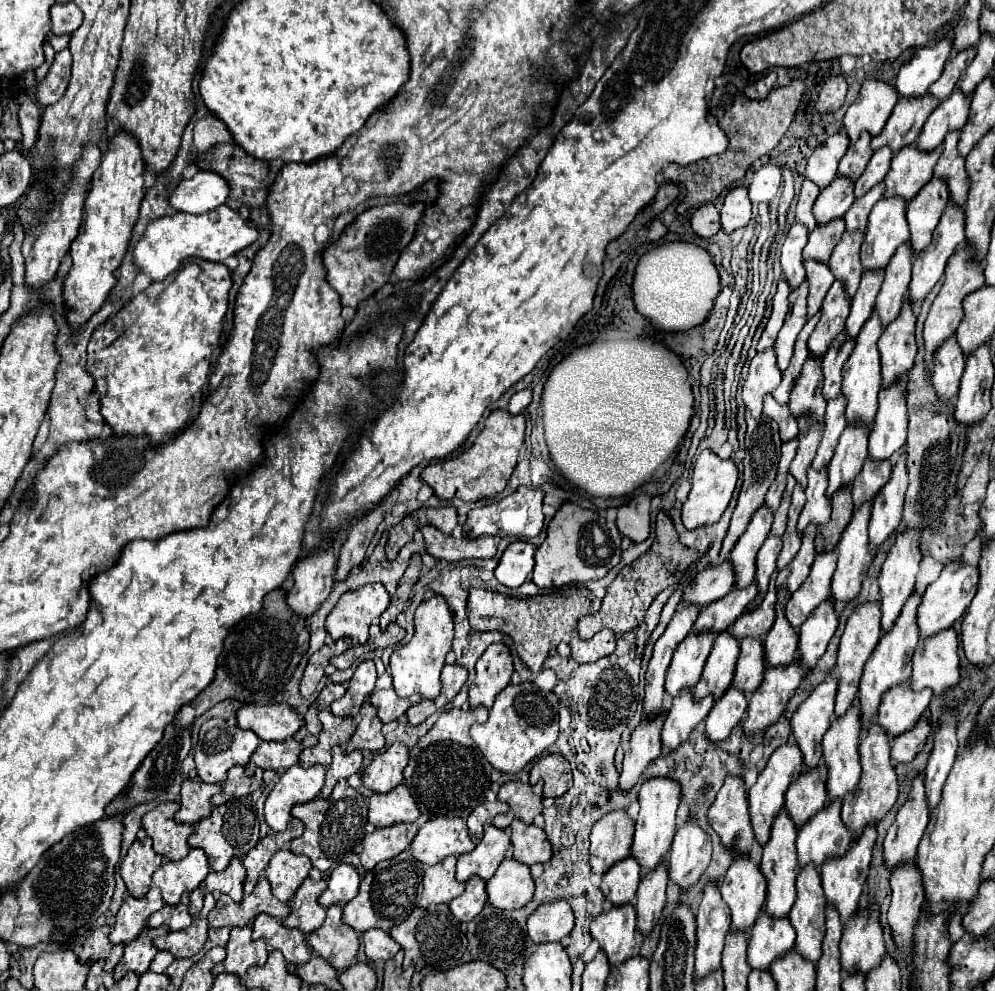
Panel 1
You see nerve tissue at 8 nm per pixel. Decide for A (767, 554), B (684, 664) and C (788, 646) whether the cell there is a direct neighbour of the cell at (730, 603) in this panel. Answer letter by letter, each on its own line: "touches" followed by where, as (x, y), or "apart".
A: touches (755, 596)
B: touches (704, 632)
C: apart

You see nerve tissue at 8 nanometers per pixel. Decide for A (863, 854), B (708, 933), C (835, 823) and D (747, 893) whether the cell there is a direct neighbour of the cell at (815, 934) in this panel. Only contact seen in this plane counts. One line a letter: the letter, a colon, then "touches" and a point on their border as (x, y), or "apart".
A: touches (822, 889)
B: apart
C: touches (809, 865)
D: apart

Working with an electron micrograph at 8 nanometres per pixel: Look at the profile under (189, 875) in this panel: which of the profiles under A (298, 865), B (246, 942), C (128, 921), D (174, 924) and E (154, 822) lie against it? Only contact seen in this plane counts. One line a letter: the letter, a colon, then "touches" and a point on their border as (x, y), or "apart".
A: apart
B: apart
C: touches (160, 892)
D: touches (179, 900)
E: touches (180, 859)

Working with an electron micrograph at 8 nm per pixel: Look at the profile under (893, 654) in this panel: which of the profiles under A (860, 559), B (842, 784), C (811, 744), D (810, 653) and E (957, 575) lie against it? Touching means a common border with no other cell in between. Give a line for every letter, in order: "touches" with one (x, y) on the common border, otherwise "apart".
A: apart
B: touches (859, 718)
C: apart
D: apart
E: touches (915, 618)

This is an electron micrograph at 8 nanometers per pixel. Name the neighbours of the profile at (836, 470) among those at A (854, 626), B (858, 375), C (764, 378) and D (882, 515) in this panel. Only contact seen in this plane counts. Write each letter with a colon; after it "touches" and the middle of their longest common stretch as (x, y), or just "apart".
A: apart
B: touches (860, 424)
C: apart
D: apart

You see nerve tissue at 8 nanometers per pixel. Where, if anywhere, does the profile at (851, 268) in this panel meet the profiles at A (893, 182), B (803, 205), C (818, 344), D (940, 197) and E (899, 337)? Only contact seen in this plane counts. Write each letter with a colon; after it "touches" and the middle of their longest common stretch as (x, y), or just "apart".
A: apart
B: apart
C: touches (844, 288)
D: apart
E: apart

